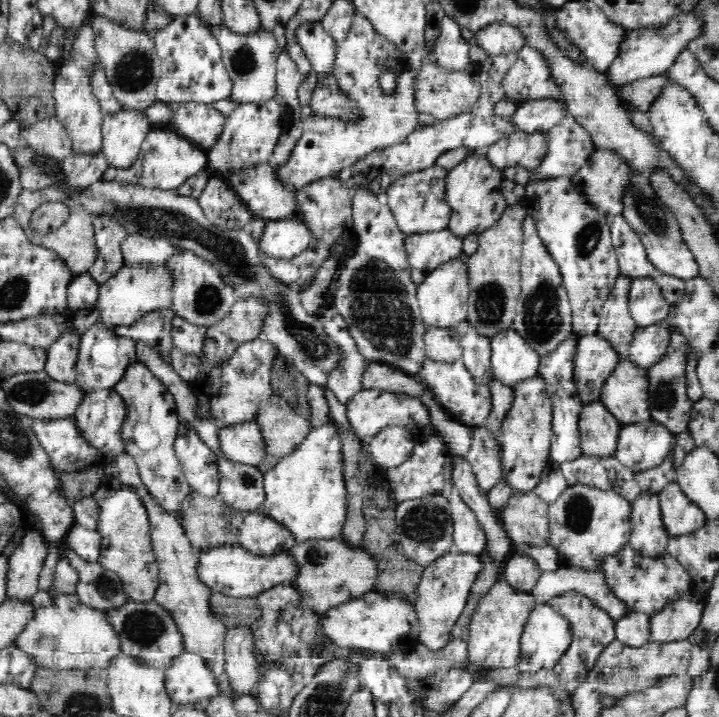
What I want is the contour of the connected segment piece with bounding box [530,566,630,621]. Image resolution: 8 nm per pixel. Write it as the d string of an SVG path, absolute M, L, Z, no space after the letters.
M560 566L554 571L542 571L535 588L530 592L537 605L547 605L549 600L569 591L577 591L592 600L615 621L630 611L609 589L605 574L600 571L586 572Z

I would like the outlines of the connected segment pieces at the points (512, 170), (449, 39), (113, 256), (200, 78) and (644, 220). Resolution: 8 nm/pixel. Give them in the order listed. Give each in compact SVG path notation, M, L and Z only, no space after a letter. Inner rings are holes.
M566 115L565 118L556 127L546 132L548 137L548 148L536 170L526 170L524 167L510 167L502 170L506 179L514 183L525 185L530 180L533 182L542 182L546 178L560 178L564 175L570 177L576 174L577 170L587 161L588 156L595 149L590 133L588 133L580 124L575 122L572 115Z
M446 15L441 20L440 36L431 52L434 62L449 72L462 72L471 68L470 43L465 30Z
M103 214L94 216L92 224L94 225L98 256L87 272L100 285L124 267L121 244L128 236L128 232L119 220L113 220Z
M198 13L176 17L166 28L151 33L155 50L162 62L156 99L172 106L194 101L210 104L231 97L232 80L223 64L221 48L210 26Z
M633 169L629 171L629 175L628 186L621 200L621 216L640 237L650 262L664 271L664 274L684 281L698 277L699 264L695 261L689 246L684 242L678 219L656 195L648 174Z

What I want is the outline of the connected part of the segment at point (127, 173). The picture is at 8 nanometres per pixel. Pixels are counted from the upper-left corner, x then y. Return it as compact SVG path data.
M173 130L151 131L141 144L136 162L132 162L132 166L120 169L113 168L104 172L102 180L113 178L115 182L120 184L141 186L142 189L175 191L185 185L187 180L196 173L202 172L206 166L208 166L208 157L202 148L182 138Z

